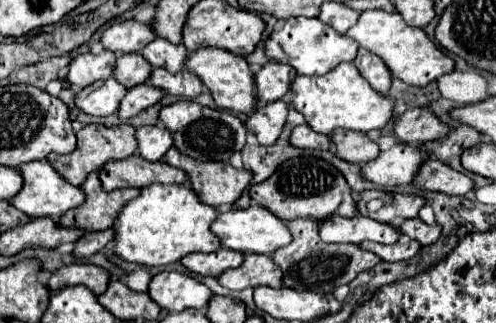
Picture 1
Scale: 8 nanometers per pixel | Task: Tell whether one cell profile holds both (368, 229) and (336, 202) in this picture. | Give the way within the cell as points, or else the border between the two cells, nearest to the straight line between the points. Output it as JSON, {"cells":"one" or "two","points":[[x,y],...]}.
{"cells":"two","points":[[320,222],[323,222],[325,219],[328,219],[333,215],[340,215],[341,217],[353,218],[356,217],[358,214]]}

